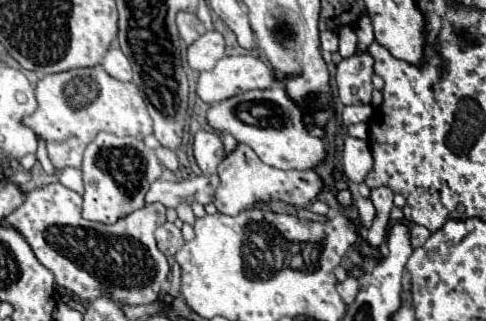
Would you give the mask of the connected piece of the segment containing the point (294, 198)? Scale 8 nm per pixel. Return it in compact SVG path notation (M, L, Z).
M239 143L235 147L235 151L219 163L217 175L219 175L221 183L215 191L213 203L215 203L217 211L223 215L237 215L243 209L247 209L255 203L261 203L261 201L269 201L269 199L283 201L283 203L289 203L295 207L303 207L309 201L313 201L323 187L323 183L315 171L295 171L295 169L283 171L283 169L271 167L271 165L265 165L255 155L255 151L243 143Z

